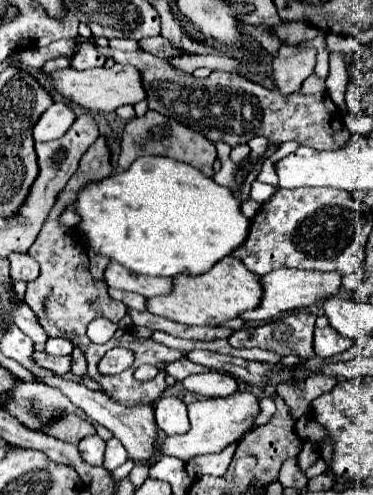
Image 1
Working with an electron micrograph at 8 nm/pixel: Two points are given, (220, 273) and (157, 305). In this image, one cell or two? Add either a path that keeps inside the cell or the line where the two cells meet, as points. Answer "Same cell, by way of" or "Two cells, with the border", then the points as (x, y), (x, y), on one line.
Same cell, by way of (196, 300)

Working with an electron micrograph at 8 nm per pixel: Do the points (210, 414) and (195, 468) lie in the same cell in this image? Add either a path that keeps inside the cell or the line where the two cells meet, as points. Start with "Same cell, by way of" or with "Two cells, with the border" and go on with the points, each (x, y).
Two cells, with the border (186, 463), (188, 463), (188, 461), (191, 461), (194, 457), (199, 457), (200, 455), (219, 453), (228, 445), (234, 443), (234, 441), (239, 441)

